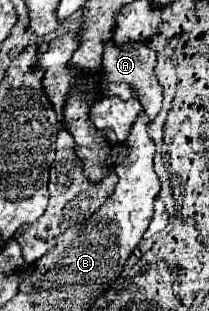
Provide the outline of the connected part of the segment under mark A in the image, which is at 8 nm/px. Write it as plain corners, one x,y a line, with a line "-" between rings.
109,40
103,46
103,70
99,70
99,80
97,80
97,94
99,98
105,96
119,96
123,100
129,98
137,98
141,100
145,112
149,114
149,118
153,120
157,116
157,112
161,110
161,86
153,74
153,66
155,66
155,50
151,50
149,44
139,44
135,40
127,42
127,44
115,44
115,40

